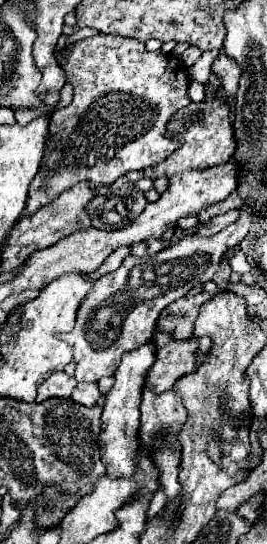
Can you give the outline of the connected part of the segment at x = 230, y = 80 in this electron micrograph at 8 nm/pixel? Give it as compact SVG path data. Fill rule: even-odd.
M220 51L220 57L214 61L212 65L212 73L216 73L216 77L220 79L222 83L222 93L232 99L236 89L238 89L238 81L240 81L240 67L234 59L226 57L222 51Z

